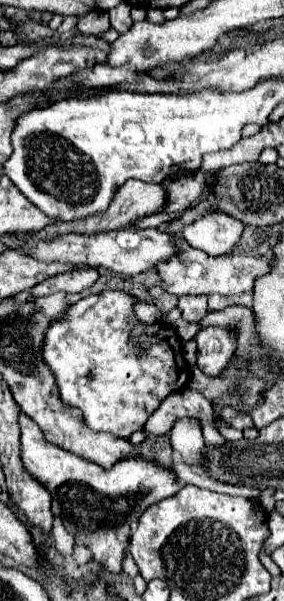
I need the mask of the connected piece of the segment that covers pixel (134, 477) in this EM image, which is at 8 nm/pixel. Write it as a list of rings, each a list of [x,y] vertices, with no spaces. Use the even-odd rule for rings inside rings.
[[[19,413],[19,425],[21,461],[25,469],[51,491],[53,515],[59,517],[65,529],[77,539],[75,545],[89,547],[95,563],[101,563],[105,571],[121,573],[121,563],[129,549],[131,521],[137,521],[149,505],[177,493],[173,477],[143,457],[123,459],[105,471],[99,465],[49,443],[37,423],[25,413]]]

